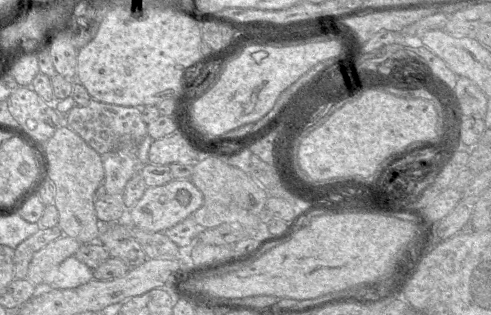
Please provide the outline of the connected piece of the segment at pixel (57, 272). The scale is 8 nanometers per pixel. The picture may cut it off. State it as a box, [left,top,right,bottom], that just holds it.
[43,256,93,289]

